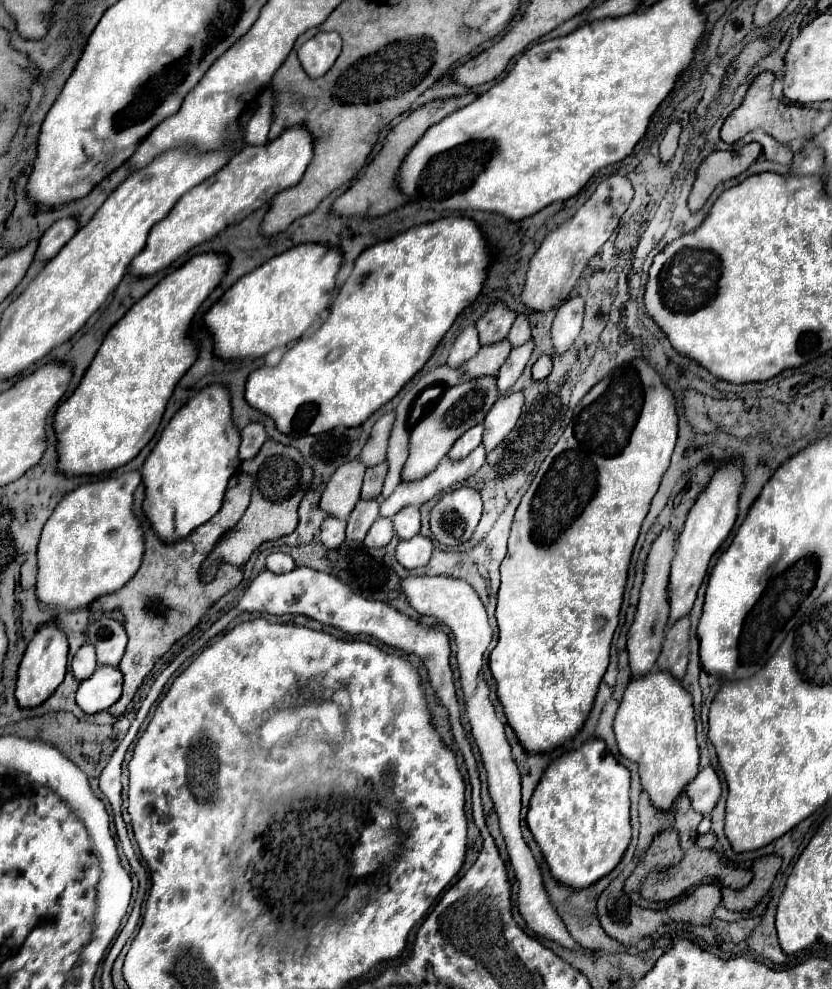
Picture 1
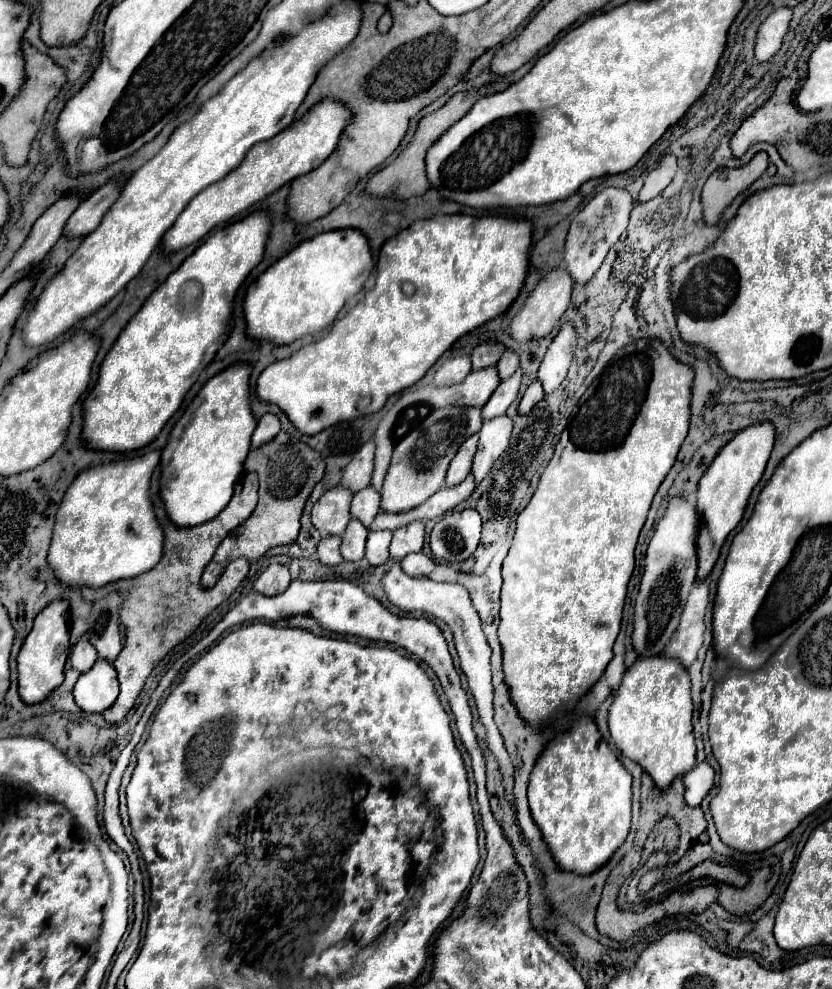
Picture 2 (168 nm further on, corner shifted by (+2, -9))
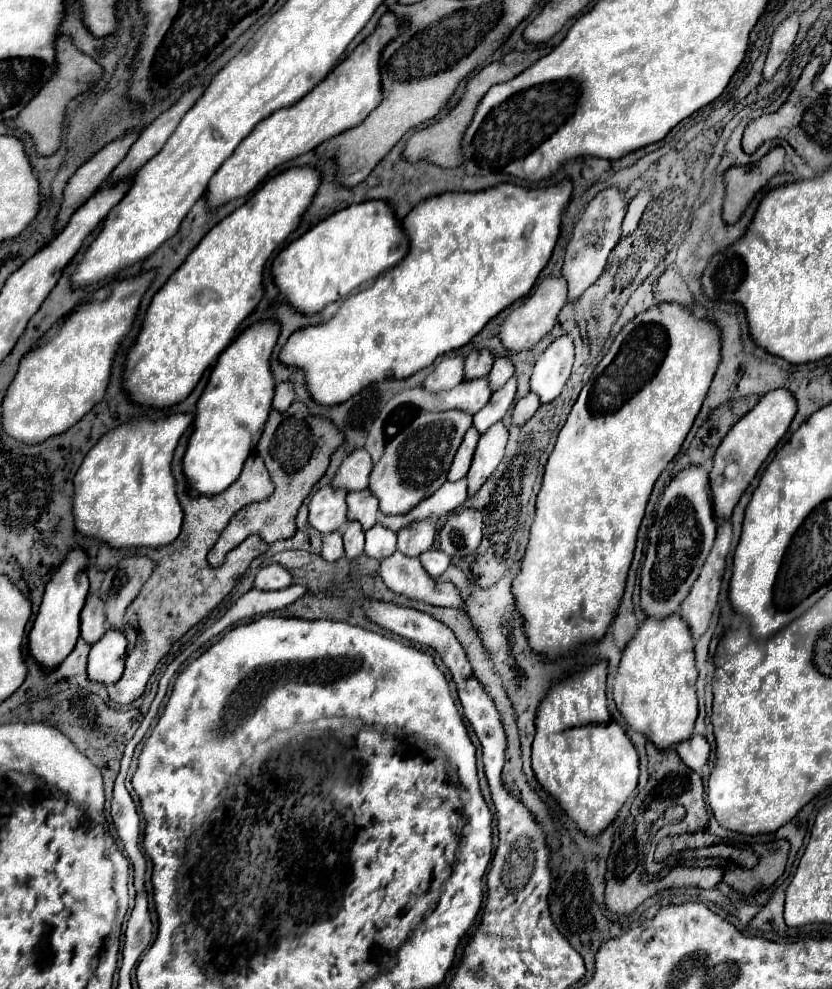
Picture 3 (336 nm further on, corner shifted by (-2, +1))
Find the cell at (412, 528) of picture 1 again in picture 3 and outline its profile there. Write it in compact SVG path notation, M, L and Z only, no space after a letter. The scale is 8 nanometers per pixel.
M431 520L413 522L397 532L397 550L405 556L419 556L429 550L435 540L435 524Z

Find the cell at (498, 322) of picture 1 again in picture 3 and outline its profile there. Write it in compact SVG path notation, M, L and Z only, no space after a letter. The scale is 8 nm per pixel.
M487 348L473 350L465 360L465 380L487 376L489 370L491 370L493 360L495 360L495 356L493 356L491 350L487 350Z

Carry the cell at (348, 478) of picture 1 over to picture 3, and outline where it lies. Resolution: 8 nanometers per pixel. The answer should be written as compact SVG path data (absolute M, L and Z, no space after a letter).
M323 486L309 502L309 524L321 534L339 530L347 522L347 492L343 488Z

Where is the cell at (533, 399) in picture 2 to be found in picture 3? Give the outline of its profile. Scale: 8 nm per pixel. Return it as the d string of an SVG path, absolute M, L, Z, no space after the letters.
M529 392L525 398L521 398L515 404L515 408L513 408L513 424L525 424L537 412L539 406L541 406L539 398L533 392Z

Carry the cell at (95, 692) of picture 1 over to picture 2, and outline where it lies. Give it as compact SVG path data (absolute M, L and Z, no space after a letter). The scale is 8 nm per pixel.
M99 658L95 666L83 672L73 690L75 702L85 712L105 712L119 696L117 672L109 660Z

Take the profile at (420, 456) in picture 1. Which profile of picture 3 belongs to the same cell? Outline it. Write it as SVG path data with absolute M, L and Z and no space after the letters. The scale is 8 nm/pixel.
M443 410L425 412L403 432L399 432L385 446L385 454L373 466L369 476L369 490L379 498L379 510L383 514L405 514L431 496L447 480L453 456L461 446L465 430L471 426L473 416L465 410Z

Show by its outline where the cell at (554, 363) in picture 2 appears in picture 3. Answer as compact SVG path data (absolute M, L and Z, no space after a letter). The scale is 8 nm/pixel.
M569 334L553 340L553 344L539 356L531 374L531 392L535 392L541 402L551 402L561 394L571 374L573 356L573 338Z

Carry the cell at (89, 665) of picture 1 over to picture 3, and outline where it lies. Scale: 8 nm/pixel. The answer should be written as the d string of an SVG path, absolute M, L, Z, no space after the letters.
M89 596L81 610L81 638L95 644L105 634L105 608L97 596Z

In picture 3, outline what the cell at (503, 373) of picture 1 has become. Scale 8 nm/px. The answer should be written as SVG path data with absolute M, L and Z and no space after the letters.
M513 376L513 378L509 378L509 382L505 386L501 386L499 392L493 392L487 406L483 410L479 410L479 414L473 416L473 426L477 426L479 432L485 432L491 424L499 422L505 416L505 412L509 410L509 406L513 404L515 392L517 392L517 382Z

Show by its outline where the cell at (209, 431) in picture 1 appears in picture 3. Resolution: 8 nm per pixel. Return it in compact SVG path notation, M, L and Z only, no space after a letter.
M267 320L253 324L223 350L211 370L209 382L197 400L193 434L189 436L183 456L183 474L187 478L187 486L195 494L215 496L227 490L227 486L239 478L245 460L257 446L275 394L269 356L277 336L279 326L275 322Z

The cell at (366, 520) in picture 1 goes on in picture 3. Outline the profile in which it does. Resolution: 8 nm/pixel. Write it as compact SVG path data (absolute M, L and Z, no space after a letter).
M349 522L347 530L343 532L343 542L345 542L345 556L349 560L359 558L363 554L363 544L365 544L365 532L359 526L359 522Z

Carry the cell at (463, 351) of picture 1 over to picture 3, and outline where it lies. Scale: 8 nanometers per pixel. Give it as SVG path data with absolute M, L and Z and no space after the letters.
M459 354L447 356L425 378L423 386L427 386L427 390L431 390L431 392L447 390L447 388L451 388L463 380L463 368L465 368L465 356L459 356Z

